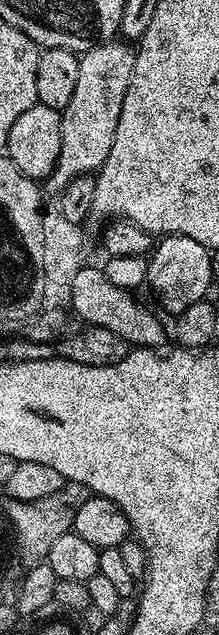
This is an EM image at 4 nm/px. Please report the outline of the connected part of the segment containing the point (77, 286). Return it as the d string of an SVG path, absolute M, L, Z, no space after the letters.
M84 265L75 273L75 279L71 284L69 307L74 316L77 314L79 318L86 319L86 324L111 329L111 333L115 333L130 348L160 348L162 344L159 341L149 341L149 319L154 312L133 298L137 297L124 291L119 285L111 285L100 266Z

